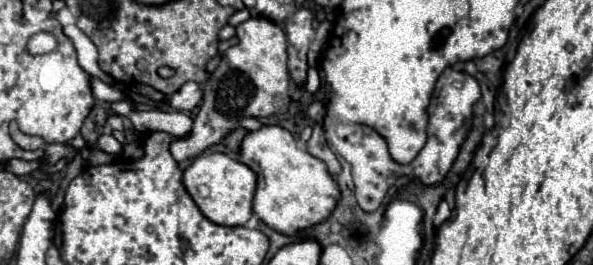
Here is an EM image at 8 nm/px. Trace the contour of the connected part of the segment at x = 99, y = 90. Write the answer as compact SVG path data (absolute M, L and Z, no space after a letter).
M91 79L91 89L93 89L93 95L101 101L107 101L107 103L115 103L115 101L123 101L127 95L117 89L117 87L111 87L107 83L103 83L101 79Z

